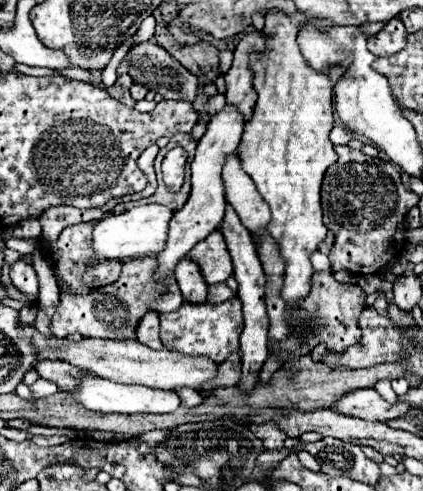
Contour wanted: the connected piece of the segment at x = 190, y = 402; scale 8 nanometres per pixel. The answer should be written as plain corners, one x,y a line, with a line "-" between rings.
179,388
179,390
175,390
175,392
181,396
181,400
185,400
185,408
195,408
195,406
199,406
201,400
203,400
203,396
201,396
199,392
191,390
191,388

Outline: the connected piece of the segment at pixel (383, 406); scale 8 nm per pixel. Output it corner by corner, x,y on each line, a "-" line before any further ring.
365,388
365,390
355,390
349,392
347,396
341,396
331,410
339,412
339,414
347,414
347,416
355,416
355,418
363,418
363,420
391,420
391,418
399,418
407,412
407,404
389,404
385,402
373,388

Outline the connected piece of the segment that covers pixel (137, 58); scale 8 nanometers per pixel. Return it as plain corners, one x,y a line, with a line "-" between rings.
145,42
139,46
133,46
127,54
131,60
131,78
139,84
145,84
149,90
161,94
163,98
173,98
173,100
187,100
193,102
197,96
197,76
193,76
185,66
181,66
165,48

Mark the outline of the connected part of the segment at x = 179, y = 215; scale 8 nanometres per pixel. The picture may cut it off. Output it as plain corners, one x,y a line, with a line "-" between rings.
225,104
225,108
211,118
205,136
199,140
197,146
197,154
195,160
191,162
191,196
187,200
187,204
183,206
183,210
175,212
169,224
169,240
165,244
165,250
157,256
159,260
159,268
155,270
155,280
159,276
157,282
165,282
167,278
173,278
175,274
175,266
177,262
189,254
189,250
203,238
207,238
207,234
211,234
223,220
225,214
225,190
223,190
223,180
221,180
221,168
223,168
223,160
229,154
235,154
235,148
239,146
243,134
243,116
239,114
239,110
231,104

